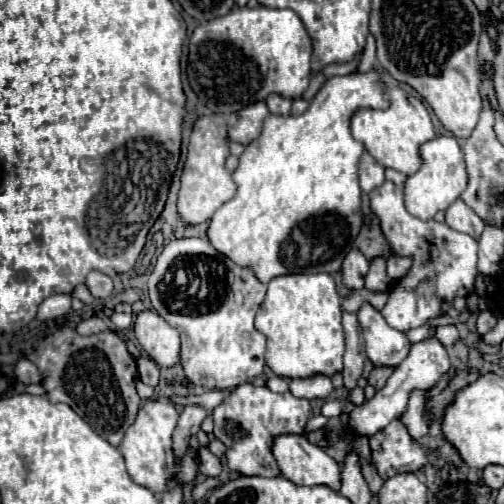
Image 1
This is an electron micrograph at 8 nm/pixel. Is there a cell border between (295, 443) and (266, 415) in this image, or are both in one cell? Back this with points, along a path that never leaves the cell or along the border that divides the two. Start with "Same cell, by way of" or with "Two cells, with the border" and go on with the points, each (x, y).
Two cells, with the border (280, 475), (279, 467), (277, 466), (275, 457), (273, 456), (271, 450), (273, 438), (276, 438), (279, 434), (284, 433), (302, 435), (304, 434)

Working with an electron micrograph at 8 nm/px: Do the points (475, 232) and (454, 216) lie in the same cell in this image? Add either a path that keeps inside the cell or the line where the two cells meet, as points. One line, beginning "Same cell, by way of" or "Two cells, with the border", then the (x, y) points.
Same cell, by way of (471, 232), (465, 216)

